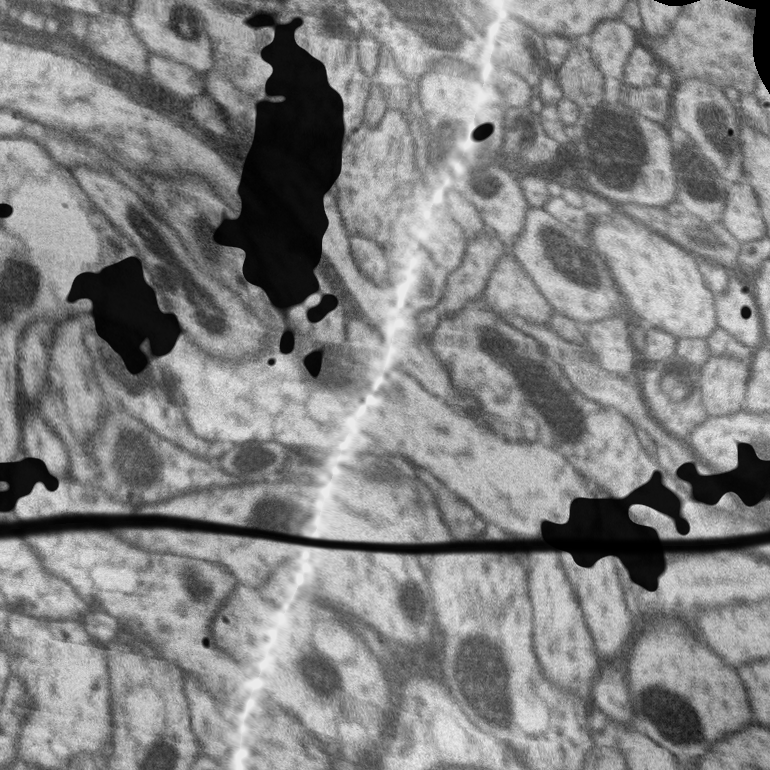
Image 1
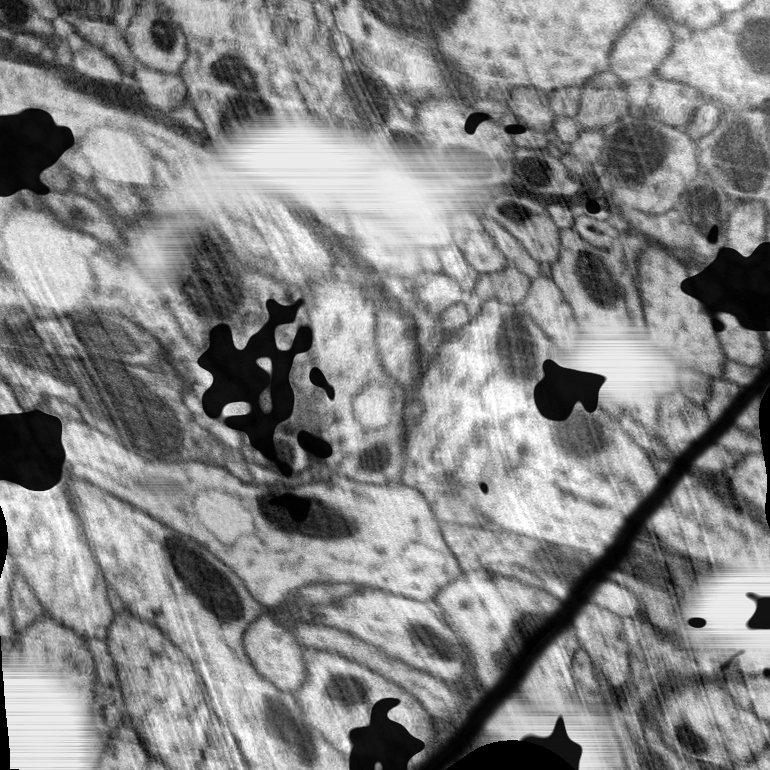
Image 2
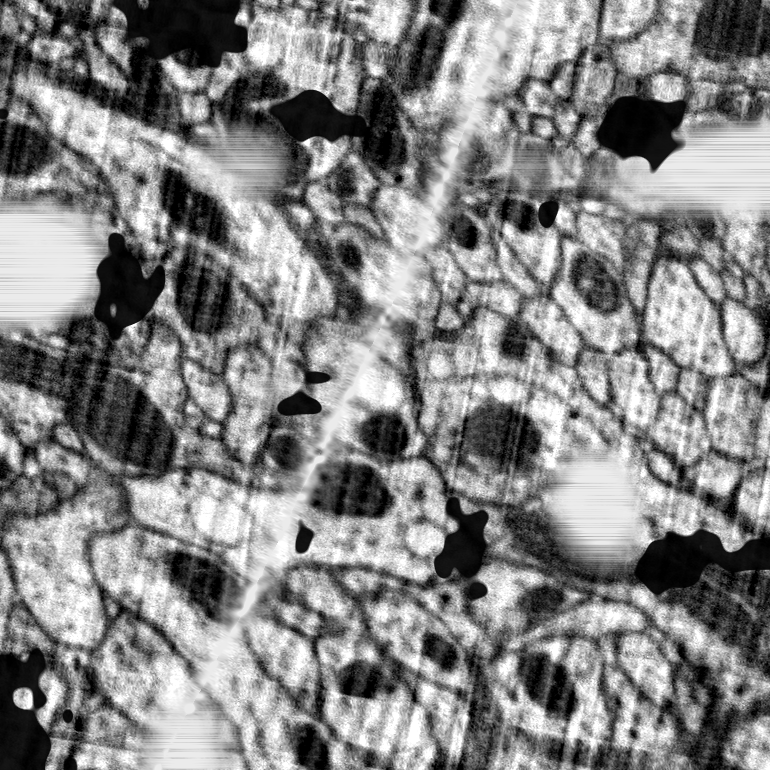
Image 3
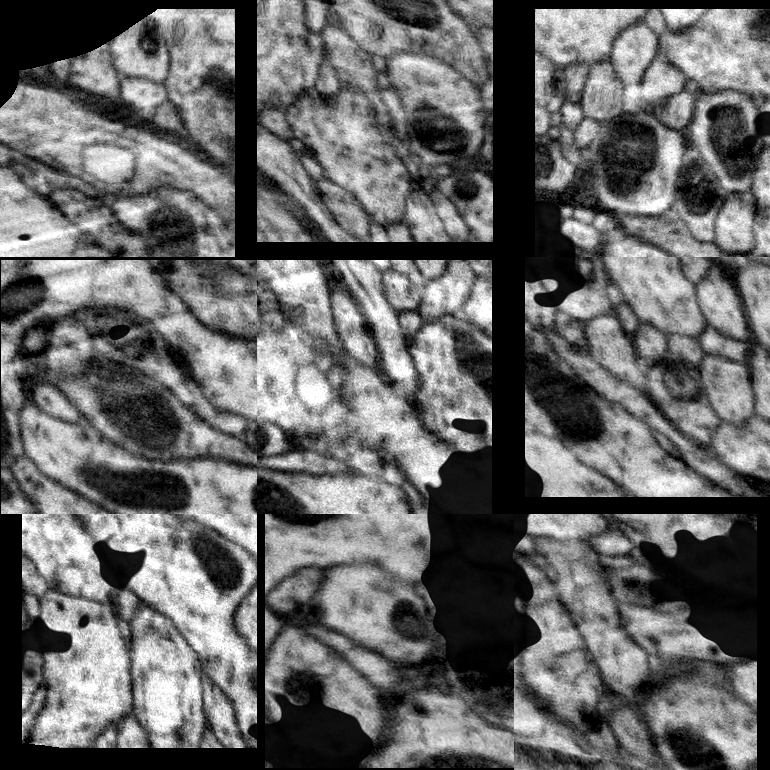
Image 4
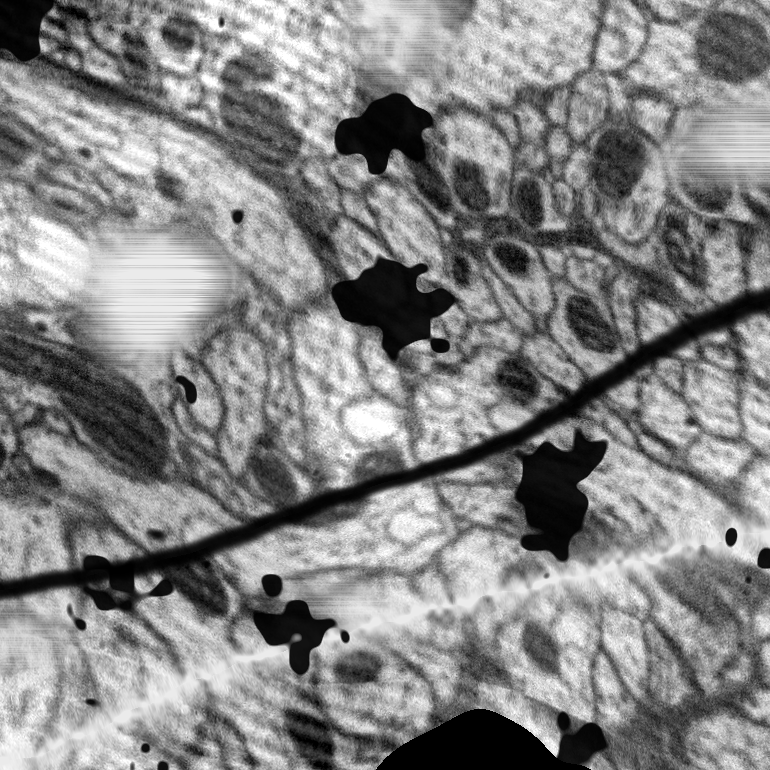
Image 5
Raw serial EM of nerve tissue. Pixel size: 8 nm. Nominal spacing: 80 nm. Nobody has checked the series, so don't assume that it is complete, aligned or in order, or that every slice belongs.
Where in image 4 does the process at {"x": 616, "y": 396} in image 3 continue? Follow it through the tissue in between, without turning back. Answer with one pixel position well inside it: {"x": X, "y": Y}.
{"x": 610, "y": 347}

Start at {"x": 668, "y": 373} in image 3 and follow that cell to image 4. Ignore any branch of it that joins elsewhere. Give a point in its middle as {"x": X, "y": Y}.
{"x": 650, "y": 343}

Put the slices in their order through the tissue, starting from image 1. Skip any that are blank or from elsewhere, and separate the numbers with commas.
1, 4, 2, 5, 3

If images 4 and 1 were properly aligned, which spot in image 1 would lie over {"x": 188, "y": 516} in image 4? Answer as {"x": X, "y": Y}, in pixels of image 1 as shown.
{"x": 160, "y": 541}

